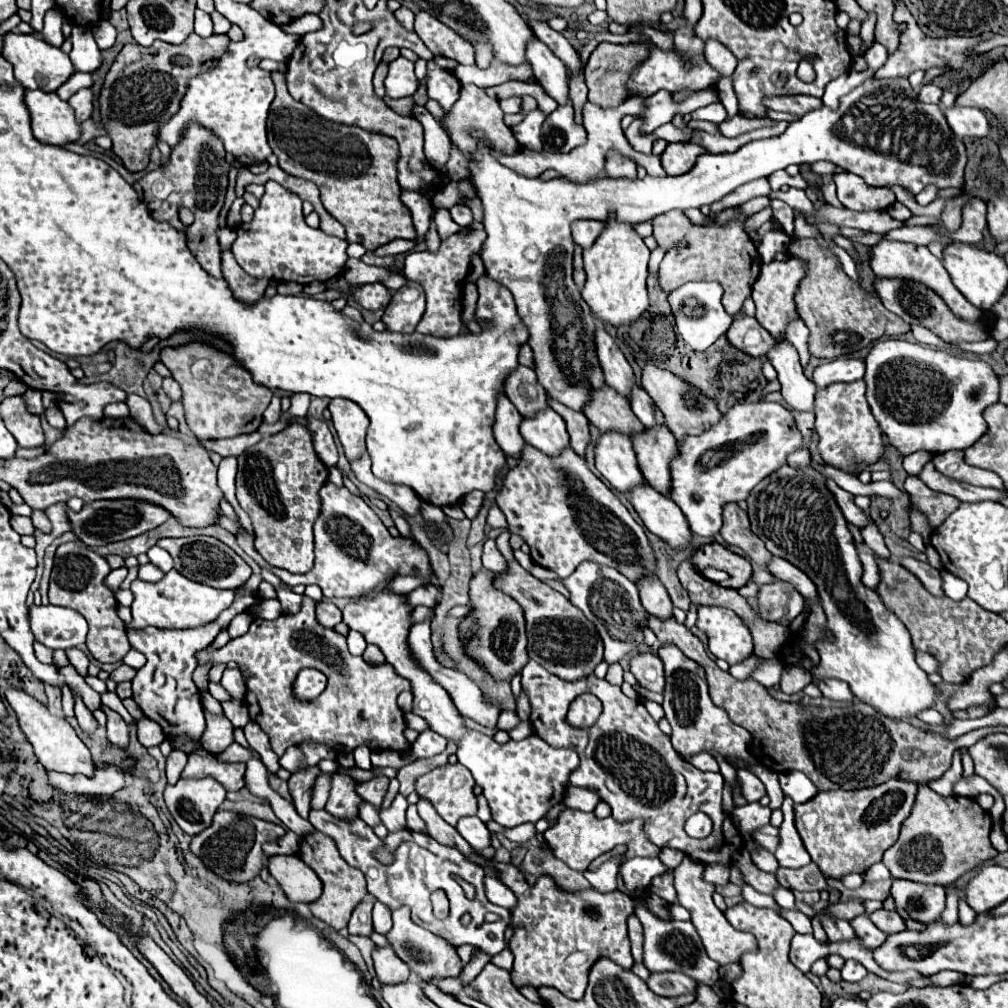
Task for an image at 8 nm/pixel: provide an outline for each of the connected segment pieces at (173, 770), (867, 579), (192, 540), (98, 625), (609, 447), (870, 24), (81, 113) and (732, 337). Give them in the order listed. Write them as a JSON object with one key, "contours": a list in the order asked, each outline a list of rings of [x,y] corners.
{"contours":[[[[171,750],[171,754],[167,756],[167,780],[171,784],[175,784],[181,778],[181,772],[187,764],[187,758],[189,758],[189,754],[183,750]]],[[[861,552],[859,554],[861,564],[863,564],[863,584],[869,588],[875,588],[879,584],[879,570],[877,570],[877,562],[875,556],[871,552]]],[[[213,536],[161,538],[157,542],[157,546],[165,548],[171,554],[177,572],[187,576],[189,580],[203,582],[203,584],[207,584],[211,588],[231,588],[231,590],[235,590],[237,586],[241,586],[251,576],[249,564],[235,550],[231,550],[227,544],[223,544],[221,540],[217,540]]],[[[67,542],[57,548],[55,554],[55,566],[51,572],[51,584],[49,584],[49,602],[59,606],[77,610],[87,622],[89,632],[87,634],[87,648],[91,656],[99,662],[121,662],[125,654],[131,650],[131,644],[127,640],[125,622],[117,616],[117,600],[111,594],[111,590],[103,584],[105,574],[109,572],[109,564],[103,556],[93,552],[87,546],[81,546],[77,542]]],[[[619,432],[601,434],[595,446],[595,466],[601,476],[623,494],[629,494],[637,486],[647,486],[631,438]]],[[[869,14],[867,22],[863,22],[860,29],[860,37],[866,45],[871,45],[874,42],[873,28],[875,28],[875,16],[873,16],[873,14]]],[[[83,88],[83,90],[75,92],[67,102],[75,110],[75,118],[79,122],[87,120],[91,116],[91,112],[93,112],[93,94],[91,94],[89,88]]],[[[737,314],[725,336],[737,350],[749,356],[765,356],[777,346],[775,338],[771,338],[755,318],[749,318],[745,314]]]]}

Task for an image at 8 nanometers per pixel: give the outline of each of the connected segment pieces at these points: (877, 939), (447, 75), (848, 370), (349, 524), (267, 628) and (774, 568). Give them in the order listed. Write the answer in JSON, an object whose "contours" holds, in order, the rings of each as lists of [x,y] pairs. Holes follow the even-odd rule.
{"contours":[[[[867,914],[853,918],[849,924],[851,924],[853,930],[857,932],[857,936],[859,936],[859,940],[863,942],[865,948],[877,948],[877,946],[881,946],[881,944],[885,942],[885,938],[887,938],[887,934],[885,934],[883,930],[879,930],[879,928],[869,920]]],[[[433,60],[428,61],[427,66],[429,66],[429,70],[427,70],[429,98],[435,98],[437,102],[441,102],[441,106],[445,110],[449,110],[455,104],[455,100],[459,98],[461,84],[451,72],[447,72],[447,70],[439,68],[437,64],[433,64]]],[[[835,358],[831,362],[819,364],[813,370],[813,382],[817,388],[825,388],[833,382],[853,382],[863,378],[863,360],[853,360],[853,358]]],[[[327,482],[321,490],[321,514],[315,522],[315,566],[307,574],[291,574],[289,570],[281,570],[263,560],[263,568],[279,576],[289,586],[309,586],[317,584],[323,590],[325,598],[347,596],[359,598],[375,592],[375,588],[383,588],[393,576],[417,574],[423,580],[431,580],[433,566],[429,562],[427,552],[413,540],[405,536],[393,538],[389,530],[383,526],[379,516],[355,494],[347,488],[337,488]]],[[[311,598],[303,600],[303,606],[297,614],[281,614],[275,620],[263,620],[255,618],[249,626],[249,632],[229,640],[223,648],[207,646],[197,652],[199,664],[227,664],[235,660],[243,672],[249,674],[247,678],[247,692],[249,694],[249,708],[251,708],[251,720],[261,726],[261,730],[269,736],[271,748],[277,756],[283,756],[285,750],[301,742],[317,742],[325,744],[335,752],[353,752],[357,746],[365,744],[371,748],[383,748],[383,750],[407,750],[409,742],[403,736],[405,730],[405,718],[403,710],[397,704],[397,696],[403,690],[411,690],[411,682],[395,672],[395,668],[385,664],[367,664],[363,658],[353,656],[347,650],[345,636],[337,634],[335,630],[323,630],[319,622],[315,622],[315,602]],[[303,668],[317,668],[327,676],[327,688],[311,702],[301,702],[293,698],[291,684],[299,670]]],[[[775,558],[775,560],[771,560],[771,566],[767,566],[767,570],[769,570],[775,578],[793,584],[793,586],[795,586],[805,598],[809,598],[811,602],[819,602],[819,594],[817,594],[815,582],[813,582],[803,570],[799,570],[797,566],[793,566],[791,562],[787,562],[787,560],[783,560],[783,558]]]]}

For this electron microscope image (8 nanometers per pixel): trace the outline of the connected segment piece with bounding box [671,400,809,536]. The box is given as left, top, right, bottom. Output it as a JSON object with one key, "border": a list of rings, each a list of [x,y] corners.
{"border":[[[765,400],[757,404],[735,404],[723,414],[719,424],[679,444],[679,458],[671,462],[671,500],[687,516],[693,534],[715,536],[723,526],[723,504],[745,500],[763,478],[787,462],[791,452],[807,446],[791,410],[785,406]]]}

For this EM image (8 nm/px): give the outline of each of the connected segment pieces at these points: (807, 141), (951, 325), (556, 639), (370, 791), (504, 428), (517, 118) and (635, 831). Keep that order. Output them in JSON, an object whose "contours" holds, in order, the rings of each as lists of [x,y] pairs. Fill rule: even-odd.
{"contours":[[[[871,78],[843,96],[837,112],[823,106],[791,122],[781,136],[749,142],[731,154],[701,154],[695,166],[681,176],[645,176],[645,180],[599,178],[587,182],[587,186],[571,186],[567,178],[543,182],[519,176],[499,164],[487,150],[477,152],[469,164],[469,176],[485,210],[487,240],[481,246],[481,260],[487,276],[505,284],[515,298],[517,314],[529,332],[527,344],[535,354],[537,382],[547,390],[547,396],[581,412],[589,404],[591,394],[605,386],[595,350],[595,320],[573,282],[571,224],[575,220],[607,220],[615,214],[617,222],[639,224],[669,210],[711,206],[745,182],[769,176],[789,164],[813,164],[819,160],[831,160],[859,174],[869,186],[899,184],[919,194],[927,184],[961,188],[967,154],[963,142],[947,126],[941,108],[935,104],[921,108],[917,92],[905,78]],[[527,248],[528,252],[539,252],[537,260],[525,258]]],[[[877,278],[875,288],[881,296],[883,306],[897,314],[899,318],[903,318],[907,324],[919,324],[929,328],[933,334],[937,334],[939,338],[947,340],[947,342],[977,342],[983,338],[989,338],[987,328],[983,328],[981,324],[967,324],[963,320],[959,320],[957,316],[951,314],[951,310],[947,308],[947,304],[931,290],[927,290],[923,284],[915,284],[915,282],[903,282],[903,280],[887,280],[887,278]]],[[[501,532],[497,542],[499,552],[507,560],[507,572],[501,572],[495,576],[493,586],[497,590],[503,590],[513,600],[519,602],[519,606],[525,612],[527,622],[527,638],[529,638],[529,658],[539,662],[543,668],[547,668],[551,674],[563,678],[563,680],[581,680],[593,674],[595,666],[603,660],[603,642],[599,632],[579,610],[557,590],[529,574],[519,566],[519,562],[513,556],[513,548],[509,544],[509,532]]],[[[375,776],[369,782],[359,782],[357,784],[357,792],[365,798],[365,802],[371,802],[377,810],[381,810],[387,788],[389,788],[389,778],[387,776]]],[[[501,394],[499,406],[497,406],[495,440],[499,440],[501,450],[513,458],[521,458],[525,448],[525,440],[519,432],[521,422],[523,422],[523,416],[519,414],[519,410],[505,398],[505,394]]],[[[523,96],[521,110],[519,110],[515,116],[509,116],[509,126],[517,126],[517,124],[523,122],[523,118],[525,118],[529,112],[533,112],[533,110],[537,110],[535,98],[533,98],[533,96]]],[[[565,808],[559,814],[557,824],[551,826],[543,836],[549,842],[549,846],[553,848],[555,858],[563,860],[573,870],[585,872],[587,866],[591,864],[591,860],[595,860],[599,854],[603,854],[607,850],[613,850],[619,844],[625,844],[627,847],[626,860],[637,856],[658,857],[661,850],[655,844],[651,844],[647,838],[643,838],[643,832],[639,828],[641,828],[641,822],[639,820],[631,820],[631,822],[627,822],[627,826],[623,826],[623,824],[615,822],[611,816],[599,820],[593,812],[581,812],[581,810]]]]}

